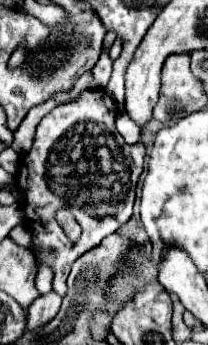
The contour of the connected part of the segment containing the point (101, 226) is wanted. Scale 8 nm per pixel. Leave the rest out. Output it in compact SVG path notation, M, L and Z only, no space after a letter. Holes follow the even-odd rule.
M101 90L83 92L77 102L57 106L39 122L35 132L35 144L31 152L25 154L19 162L17 182L25 188L25 202L23 202L25 222L27 226L33 228L33 240L39 246L37 262L49 264L55 270L52 289L59 296L67 294L67 276L73 262L81 254L97 246L105 236L117 232L131 218L137 180L139 180L139 174L143 172L145 148L141 144L127 146L121 134L115 130L115 118L117 118L117 106L111 98L107 98ZM61 208L65 210L69 208L83 228L81 238L75 242L69 240L67 236L61 236L61 228L57 226L57 222L53 222L53 214Z

